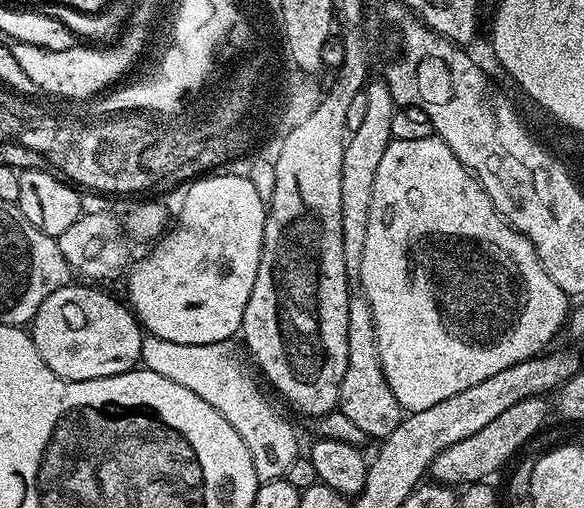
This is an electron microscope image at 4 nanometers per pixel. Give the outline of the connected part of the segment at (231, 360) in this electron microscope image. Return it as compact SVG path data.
M147 334L143 337L139 359L142 367L153 374L161 374L161 378L169 378L169 382L177 382L177 386L185 386L185 390L193 390L197 398L209 402L237 434L241 434L241 442L245 442L245 450L249 450L249 458L253 458L253 470L257 470L257 478L265 480L282 480L289 470L289 462L297 455L295 444L291 440L275 440L275 432L287 432L291 424L267 401L265 393L259 389L260 381L250 376L243 366L243 360L231 349L230 343L222 344L182 344L181 342L165 342L165 338Z

